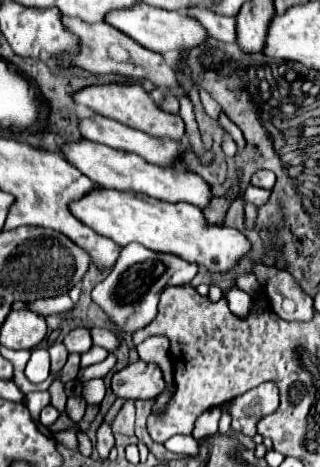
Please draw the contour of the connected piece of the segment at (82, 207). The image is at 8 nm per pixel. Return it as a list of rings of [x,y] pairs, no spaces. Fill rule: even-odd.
[[[99,189],[97,193],[75,201],[71,213],[99,235],[105,235],[123,247],[129,243],[141,243],[151,251],[177,255],[209,273],[227,273],[253,251],[251,241],[241,231],[223,223],[209,223],[203,211],[187,203],[159,203],[143,195],[123,195],[123,191]]]

